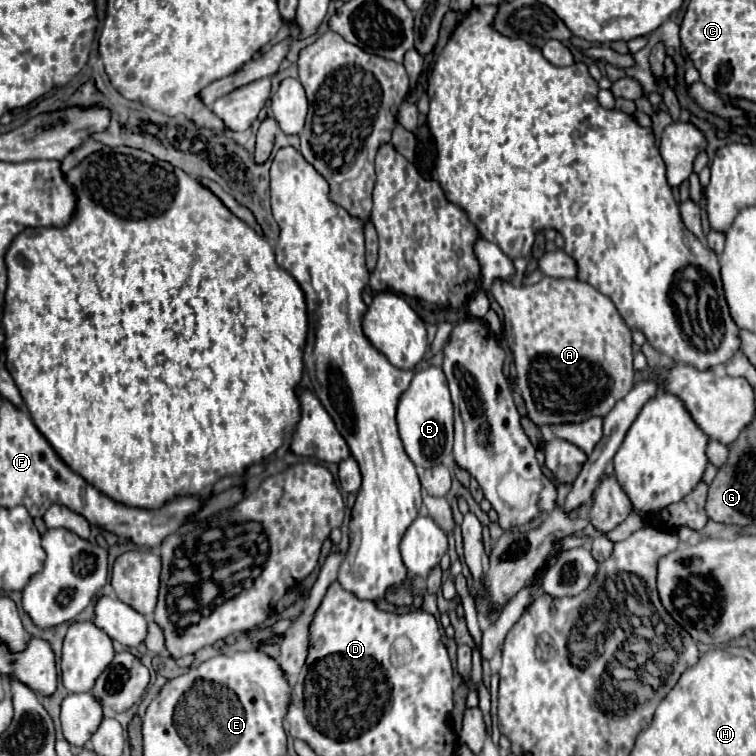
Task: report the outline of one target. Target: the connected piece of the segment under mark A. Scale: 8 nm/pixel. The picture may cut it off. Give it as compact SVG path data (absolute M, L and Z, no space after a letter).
M541 278L535 286L515 288L507 280L495 280L491 296L505 314L505 338L515 356L519 388L527 404L529 418L537 424L581 422L589 416L607 416L609 410L633 388L631 330L621 320L615 304L593 286L579 280Z

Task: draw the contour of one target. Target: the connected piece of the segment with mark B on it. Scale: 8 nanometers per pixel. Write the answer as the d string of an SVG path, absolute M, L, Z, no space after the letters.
M425 366L415 372L409 388L399 396L397 426L403 448L411 462L421 468L443 464L453 448L453 402L441 368Z

